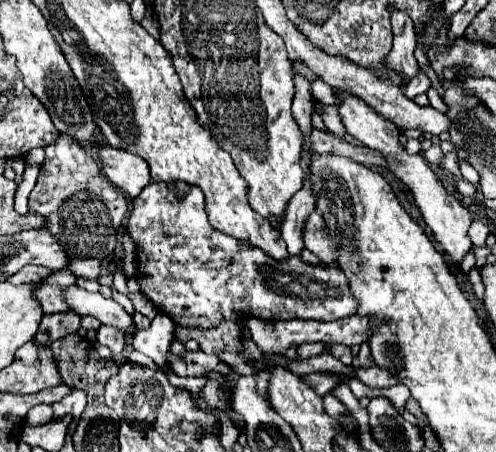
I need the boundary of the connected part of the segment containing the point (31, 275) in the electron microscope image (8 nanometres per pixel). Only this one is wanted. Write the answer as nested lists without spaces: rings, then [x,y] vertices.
[[[26,266],[14,277],[8,277],[8,281],[12,283],[12,285],[22,285],[22,283],[36,283],[36,281],[40,281],[40,279],[46,279],[48,275],[50,275],[52,271],[48,271],[48,269],[40,266]]]

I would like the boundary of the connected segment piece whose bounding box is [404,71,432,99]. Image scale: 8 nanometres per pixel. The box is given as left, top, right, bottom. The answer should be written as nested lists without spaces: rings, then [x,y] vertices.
[[[420,71],[420,73],[410,81],[408,89],[404,89],[404,95],[412,99],[412,97],[416,97],[416,95],[420,95],[420,93],[426,93],[426,91],[430,89],[430,85],[432,85],[432,83],[430,83],[430,77]]]

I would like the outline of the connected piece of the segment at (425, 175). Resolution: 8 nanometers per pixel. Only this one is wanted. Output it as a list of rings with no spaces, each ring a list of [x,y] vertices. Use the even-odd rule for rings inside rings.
[[[338,93],[338,97],[342,99],[338,111],[342,117],[342,123],[346,127],[346,131],[356,137],[358,141],[362,141],[366,147],[376,149],[382,153],[382,157],[386,159],[386,167],[404,183],[408,185],[410,193],[414,195],[416,207],[420,209],[422,219],[426,221],[426,225],[432,229],[434,237],[438,239],[438,243],[444,247],[444,251],[454,259],[454,261],[462,261],[462,257],[468,253],[468,249],[472,247],[472,241],[468,237],[468,227],[472,225],[472,213],[458,201],[454,199],[454,195],[450,195],[444,185],[440,183],[440,179],[436,177],[436,173],[430,169],[430,165],[424,161],[422,155],[410,155],[406,153],[404,145],[400,145],[400,133],[398,127],[384,119],[382,115],[378,115],[370,105],[364,105],[362,99],[350,95],[350,93]]]

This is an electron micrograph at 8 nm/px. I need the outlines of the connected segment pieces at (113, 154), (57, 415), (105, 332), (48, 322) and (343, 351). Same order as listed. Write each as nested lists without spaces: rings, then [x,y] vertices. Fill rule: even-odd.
[[[102,145],[98,157],[108,181],[120,187],[130,199],[136,199],[140,191],[150,183],[148,165],[140,157],[128,151],[122,153],[120,149],[114,149],[110,145]]]
[[[72,389],[72,395],[64,397],[64,401],[58,401],[56,405],[52,405],[54,419],[66,419],[66,417],[70,417],[70,425],[76,425],[76,421],[84,413],[84,407],[86,407],[84,393]]]
[[[100,325],[100,329],[96,331],[96,341],[98,341],[100,345],[110,347],[110,351],[112,351],[114,355],[122,353],[122,349],[124,349],[124,345],[126,345],[124,333],[120,333],[116,327],[106,327],[106,325]]]
[[[74,311],[44,315],[34,341],[50,345],[54,339],[60,339],[68,333],[76,333],[78,329],[80,329],[80,315],[76,315]]]
[[[332,345],[330,347],[330,355],[336,357],[336,359],[340,359],[344,365],[352,365],[352,353],[344,345]]]

